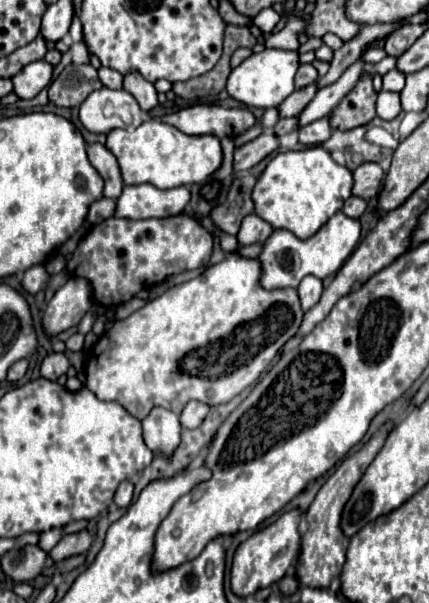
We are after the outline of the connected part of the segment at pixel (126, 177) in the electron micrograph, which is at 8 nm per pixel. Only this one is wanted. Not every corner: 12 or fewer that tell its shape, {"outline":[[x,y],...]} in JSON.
{"outline":[[162,120],[112,130],[124,184],[192,186],[220,168],[216,136]]}

